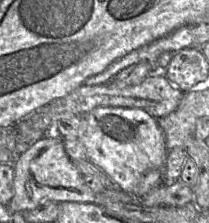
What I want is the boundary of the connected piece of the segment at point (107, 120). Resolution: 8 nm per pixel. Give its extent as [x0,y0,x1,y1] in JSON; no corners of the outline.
[80,107,168,194]

